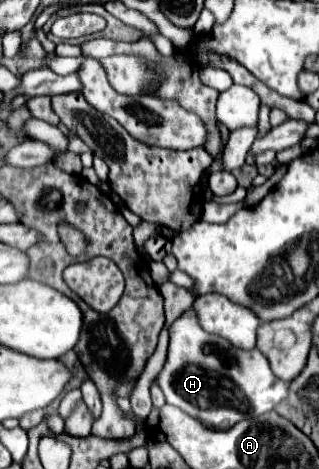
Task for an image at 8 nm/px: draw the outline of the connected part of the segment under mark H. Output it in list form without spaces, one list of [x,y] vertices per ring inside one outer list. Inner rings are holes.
[[[193,309],[185,311],[169,327],[167,361],[157,381],[169,405],[179,407],[209,429],[229,429],[243,419],[273,411],[289,389],[285,381],[273,375],[267,357],[259,349],[243,351],[223,337],[205,333]]]

